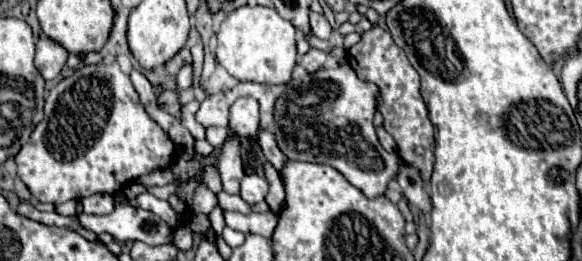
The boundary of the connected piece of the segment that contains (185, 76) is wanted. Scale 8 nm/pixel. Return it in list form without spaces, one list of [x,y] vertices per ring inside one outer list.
[[[184,66],[176,76],[176,92],[184,92],[192,86],[192,66]]]

